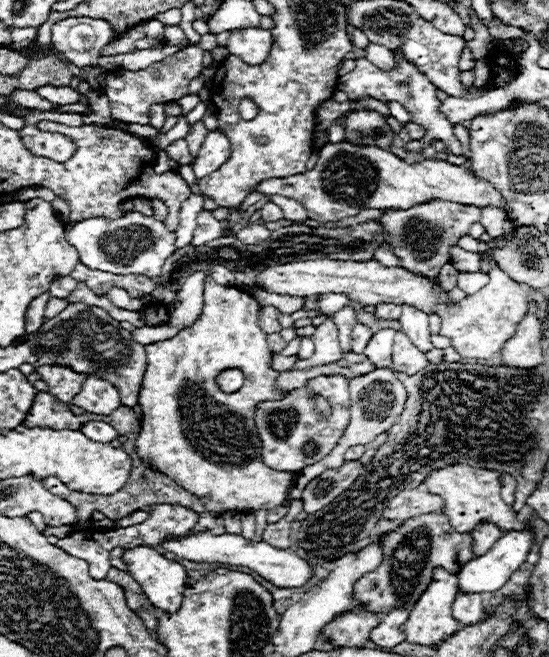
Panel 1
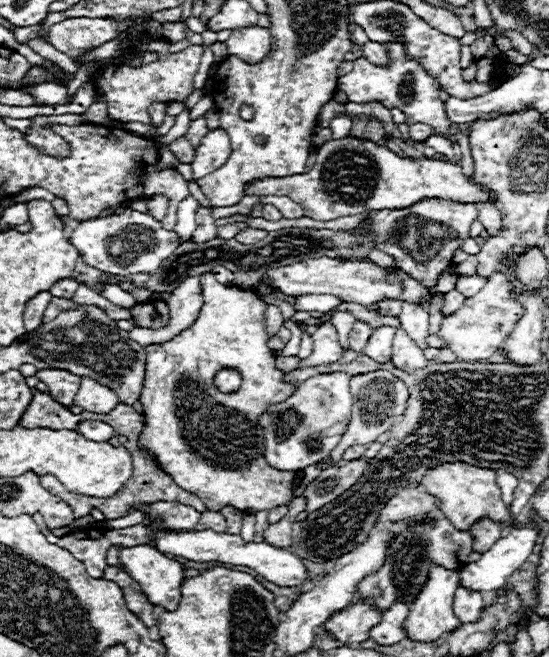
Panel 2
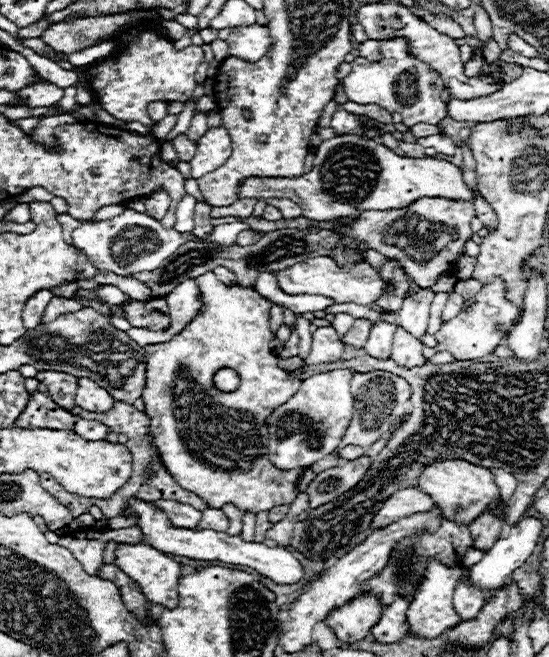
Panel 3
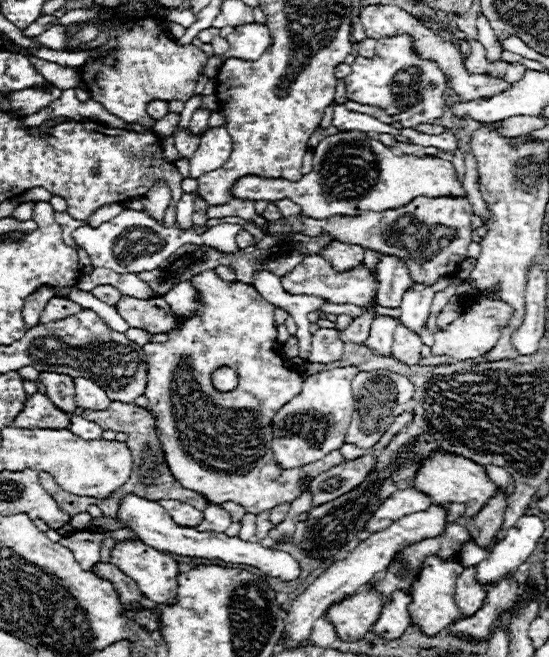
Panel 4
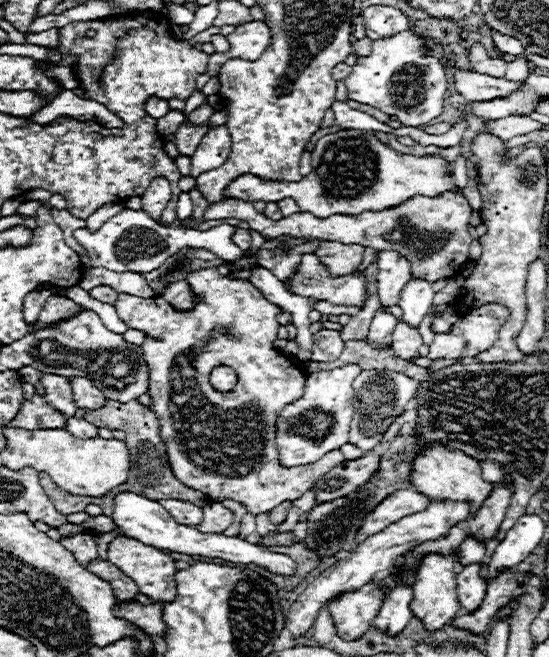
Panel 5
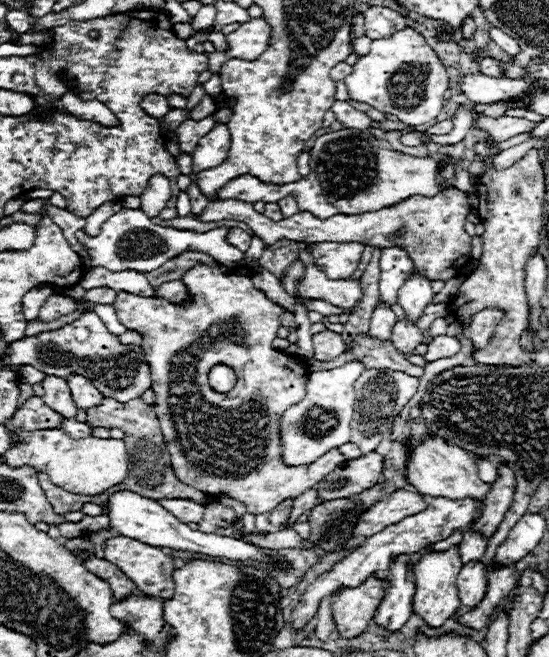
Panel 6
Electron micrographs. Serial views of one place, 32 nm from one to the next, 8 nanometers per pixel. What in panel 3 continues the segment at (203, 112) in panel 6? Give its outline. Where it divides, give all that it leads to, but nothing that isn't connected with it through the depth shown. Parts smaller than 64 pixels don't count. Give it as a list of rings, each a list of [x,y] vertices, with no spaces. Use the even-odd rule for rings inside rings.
[[[196,114],[196,116],[192,118],[192,124],[190,124],[190,128],[188,128],[186,136],[188,136],[192,142],[196,142],[196,144],[198,144],[198,140],[200,140],[206,132],[208,132],[206,114]]]

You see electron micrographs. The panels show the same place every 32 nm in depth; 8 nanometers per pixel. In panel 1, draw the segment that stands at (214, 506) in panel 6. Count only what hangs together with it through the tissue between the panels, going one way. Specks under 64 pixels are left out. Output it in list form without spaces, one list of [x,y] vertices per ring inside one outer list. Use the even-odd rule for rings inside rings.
[[[202,512],[196,526],[190,530],[192,534],[196,532],[206,532],[210,530],[212,534],[222,534],[224,532],[224,524],[222,524],[222,516],[214,514],[214,512]]]

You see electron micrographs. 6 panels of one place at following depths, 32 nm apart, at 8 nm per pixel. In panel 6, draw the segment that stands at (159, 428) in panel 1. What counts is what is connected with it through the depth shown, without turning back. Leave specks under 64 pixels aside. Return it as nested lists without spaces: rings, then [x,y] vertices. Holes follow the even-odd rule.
[[[218,264],[196,266],[182,280],[192,296],[190,306],[176,306],[164,298],[144,298],[128,292],[120,292],[116,302],[112,304],[118,320],[122,320],[128,330],[142,334],[140,346],[150,366],[154,410],[158,414],[160,430],[170,452],[172,470],[182,482],[212,498],[236,498],[246,506],[250,514],[268,514],[280,502],[288,498],[294,500],[306,490],[314,488],[330,470],[334,470],[334,466],[340,466],[344,462],[344,456],[334,448],[306,466],[286,466],[282,462],[282,450],[278,442],[280,418],[286,406],[302,400],[308,382],[304,362],[272,348],[284,308],[270,302],[248,276],[222,274]],[[216,364],[234,368],[238,376],[234,390],[218,394],[210,388],[208,372]]]

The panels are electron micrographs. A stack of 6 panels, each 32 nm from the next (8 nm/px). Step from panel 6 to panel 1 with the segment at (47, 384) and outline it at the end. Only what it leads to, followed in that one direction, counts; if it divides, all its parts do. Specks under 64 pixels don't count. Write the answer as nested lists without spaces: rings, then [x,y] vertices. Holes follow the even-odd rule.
[[[46,364],[38,366],[36,372],[40,374],[42,380],[48,382],[50,394],[56,398],[62,398],[62,402],[70,404],[70,398],[78,394],[82,388],[82,382],[88,378],[88,374],[78,374],[70,366],[58,366],[58,364]]]

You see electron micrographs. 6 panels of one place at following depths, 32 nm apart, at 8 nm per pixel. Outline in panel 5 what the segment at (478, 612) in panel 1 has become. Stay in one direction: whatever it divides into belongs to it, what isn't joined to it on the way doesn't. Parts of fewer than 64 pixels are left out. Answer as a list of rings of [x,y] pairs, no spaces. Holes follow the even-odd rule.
[[[470,564],[464,566],[462,574],[458,574],[456,594],[458,594],[458,604],[466,614],[478,610],[478,606],[486,596],[486,582],[480,578],[478,572],[480,572],[480,564]]]

